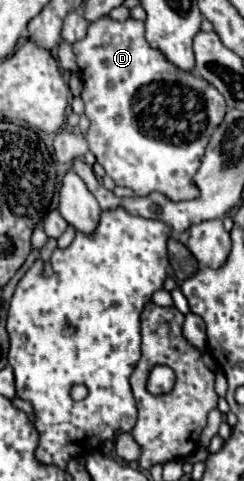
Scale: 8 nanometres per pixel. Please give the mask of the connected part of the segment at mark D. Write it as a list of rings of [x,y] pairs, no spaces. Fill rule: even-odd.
[[[101,16],[89,24],[87,36],[73,44],[73,54],[83,80],[85,114],[91,120],[87,130],[89,150],[115,184],[131,188],[137,196],[161,192],[173,202],[199,196],[199,190],[193,186],[193,174],[201,164],[213,130],[227,112],[223,96],[207,80],[179,70],[153,50],[145,40],[145,24],[141,20],[115,22],[109,16]]]

